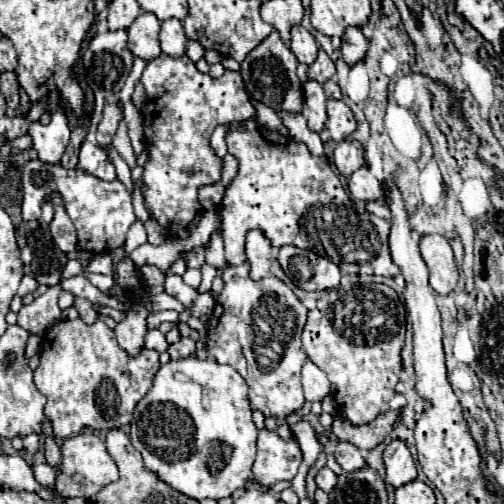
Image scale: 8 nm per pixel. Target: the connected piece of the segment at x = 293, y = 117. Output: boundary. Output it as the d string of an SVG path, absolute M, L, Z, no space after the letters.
M278 112L278 116L282 118L284 126L288 128L292 140L306 144L308 150L310 150L314 156L322 156L322 154L324 154L324 144L322 144L322 140L320 140L318 132L314 132L314 130L308 128L306 118L304 118L302 114L284 114L284 112Z

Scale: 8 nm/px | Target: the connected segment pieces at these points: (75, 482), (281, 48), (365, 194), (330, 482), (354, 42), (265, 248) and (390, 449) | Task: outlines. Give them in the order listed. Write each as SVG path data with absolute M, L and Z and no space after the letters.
M78 434L78 436L72 436L72 438L64 440L64 444L62 444L62 468L60 468L60 472L56 476L56 484L54 484L54 490L60 498L80 496L80 498L88 500L100 488L114 482L116 478L118 478L116 462L112 460L104 442L98 436Z
M274 30L244 58L244 62L240 64L240 74L246 90L254 100L264 102L266 106L272 106L274 110L300 112L304 98L302 98L302 82L296 76L296 66L298 66L298 60L294 52L280 40L280 36Z
M362 166L360 170L356 170L350 178L348 178L348 188L352 192L354 198L370 202L370 200L380 200L384 198L378 180L372 176L372 172L368 170L368 166Z
M322 468L318 472L318 476L316 476L316 482L318 482L318 488L322 488L324 492L330 492L336 486L338 478L336 478L336 474L330 468Z
M346 30L344 38L342 38L342 56L344 56L344 62L348 66L354 66L358 62L362 62L362 58L366 56L366 50L368 50L368 42L362 34L362 30Z
M250 230L246 236L246 256L252 264L250 276L252 280L260 280L270 274L270 266L274 260L274 248L262 230Z
M392 440L386 446L384 464L386 464L386 482L392 484L394 488L400 488L416 480L416 464L402 440Z

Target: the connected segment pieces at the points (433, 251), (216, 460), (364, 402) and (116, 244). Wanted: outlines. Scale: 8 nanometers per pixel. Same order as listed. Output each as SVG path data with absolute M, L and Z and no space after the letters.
M430 234L420 240L420 252L430 270L430 286L440 296L448 296L460 278L450 242L440 234Z
M186 356L186 358L170 360L164 366L160 366L160 370L156 372L156 378L154 378L154 386L138 402L134 420L130 424L130 440L132 440L132 446L142 454L144 466L150 472L154 472L162 482L166 482L174 490L178 490L178 492L186 494L188 498L194 498L194 500L202 500L202 498L220 500L224 496L232 496L238 488L244 488L246 482L250 480L250 474L252 474L250 468L252 468L254 458L256 458L256 438L258 438L258 428L252 422L252 410L250 410L250 402L248 402L248 384L244 382L244 378L232 366L228 366L228 364L222 366L222 364L214 362L214 360L200 360L198 356Z
M350 284L340 286L324 294L316 308L308 312L308 322L302 334L302 344L310 360L326 372L332 384L332 396L338 402L342 414L354 424L368 424L376 416L384 414L390 408L390 398L396 394L398 376L402 370L402 346L404 346L404 328L406 310L398 294L386 284Z
M30 160L22 168L22 218L36 220L40 218L42 204L50 198L50 194L60 194L62 206L70 216L76 234L78 234L78 248L86 252L112 252L120 248L126 240L126 232L130 224L136 220L132 198L120 180L106 182L100 180L82 168L64 168L60 164L48 164L42 160Z

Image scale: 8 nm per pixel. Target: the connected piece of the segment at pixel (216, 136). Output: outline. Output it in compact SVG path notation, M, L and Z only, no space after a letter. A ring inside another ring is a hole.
M218 125L210 137L210 145L215 154L223 158L227 154L226 134L228 127L226 125Z

